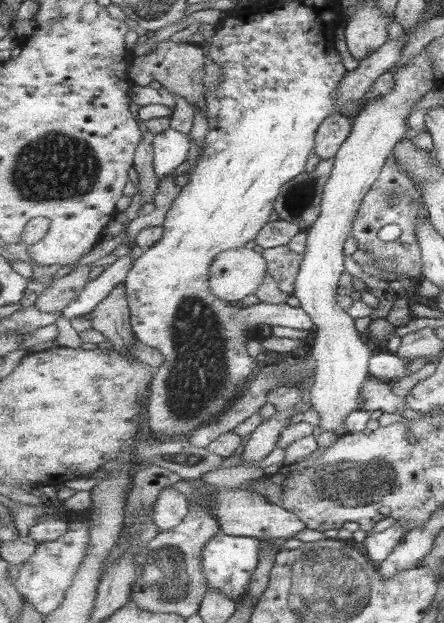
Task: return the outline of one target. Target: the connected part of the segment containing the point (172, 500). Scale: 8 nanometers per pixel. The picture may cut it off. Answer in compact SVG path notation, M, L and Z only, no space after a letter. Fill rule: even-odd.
M168 487L160 492L153 508L154 522L160 532L170 530L184 522L190 512L190 495Z

